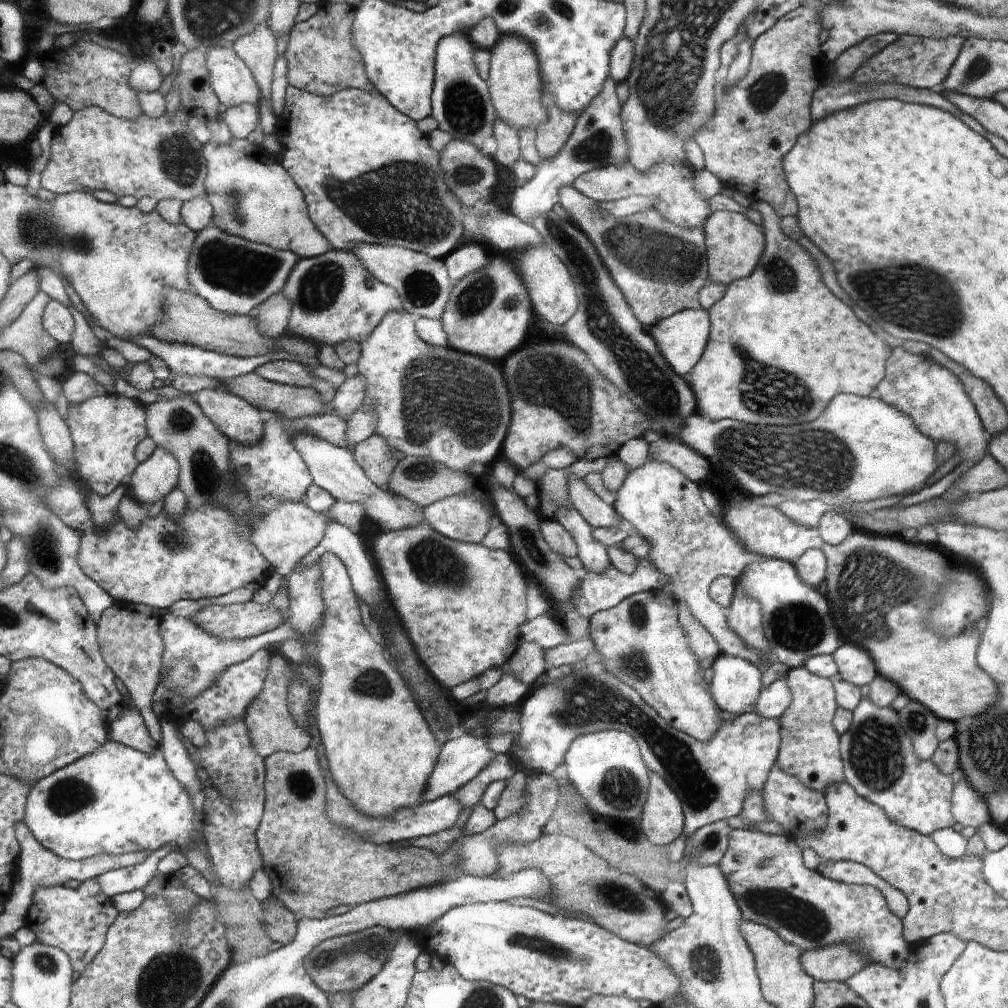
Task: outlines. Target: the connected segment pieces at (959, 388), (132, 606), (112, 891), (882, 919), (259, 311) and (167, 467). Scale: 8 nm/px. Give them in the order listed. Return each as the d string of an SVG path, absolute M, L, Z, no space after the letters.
M903 347L893 348L892 360L888 362L890 364L882 380L882 388L878 388L878 399L910 415L917 427L935 444L950 441L955 454L961 452L964 455L963 461L981 459L988 453L989 439L981 417L958 376L927 354L918 356L905 351Z
M117 602L105 612L98 631L105 659L118 678L124 682L129 694L146 719L150 734L160 746L164 742L165 732L152 704L165 666L165 652L167 651L167 640L163 631L165 614L166 612L162 609L147 606L147 604Z
M168 845L155 852L146 859L146 862L140 863L135 867L124 867L108 871L105 875L100 875L97 879L102 888L111 897L131 893L134 891L145 890L150 881L159 873L158 864L170 854L177 850L173 845Z
M732 829L729 834L729 847L718 864L729 876L731 889L735 894L735 899L738 900L739 907L744 916L743 919L762 923L768 928L774 929L774 932L777 932L785 941L795 944L802 951L816 950L816 948L841 943L842 941L845 943L858 941L859 947L864 947L867 957L873 960L872 964L882 963L892 968L896 967L897 969L903 967L909 950L909 942L904 939L904 921L889 908L888 902L885 900L885 895L872 885L855 885L852 883L843 883L842 881L833 881L830 878L822 876L817 870L808 869L804 865L804 861L802 861L802 848L794 841L787 839L784 835L769 835L768 833L759 833L758 831L748 829Z
M283 290L273 294L260 304L253 312L259 322L259 330L269 337L277 337L287 332L288 321L291 315L290 300Z
M158 447L150 460L140 463L129 481L129 492L142 504L152 506L181 486L181 462L166 447Z

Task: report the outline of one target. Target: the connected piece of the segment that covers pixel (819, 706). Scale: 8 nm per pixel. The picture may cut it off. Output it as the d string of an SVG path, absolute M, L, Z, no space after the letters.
M802 666L790 669L784 678L792 691L792 702L778 719L781 724L781 750L776 762L782 767L782 770L796 775L806 786L823 792L830 783L844 781L845 778L844 758L840 751L840 736L833 724L838 708L834 681L838 677L827 679L811 673L809 669Z

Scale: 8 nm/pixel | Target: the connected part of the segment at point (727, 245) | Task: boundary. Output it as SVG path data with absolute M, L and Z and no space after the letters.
M718 210L703 223L708 246L709 281L728 286L735 280L750 276L764 250L764 234L744 213Z

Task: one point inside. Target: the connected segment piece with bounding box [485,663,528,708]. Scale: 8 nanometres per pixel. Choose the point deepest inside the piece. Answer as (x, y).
(508, 690)

